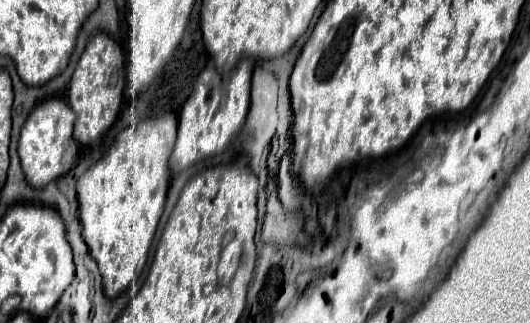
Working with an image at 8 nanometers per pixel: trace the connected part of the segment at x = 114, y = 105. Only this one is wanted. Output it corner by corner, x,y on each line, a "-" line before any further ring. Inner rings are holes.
96,34
82,52
68,86
68,104
76,114
74,140
78,144
96,142
116,120
126,88
126,68
120,46
108,34

